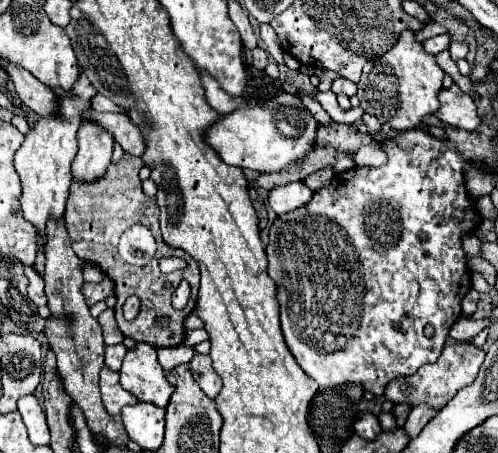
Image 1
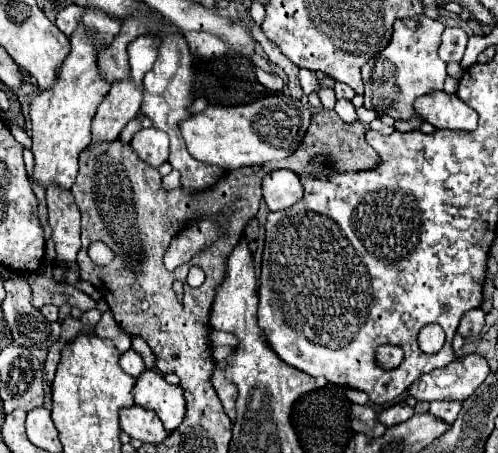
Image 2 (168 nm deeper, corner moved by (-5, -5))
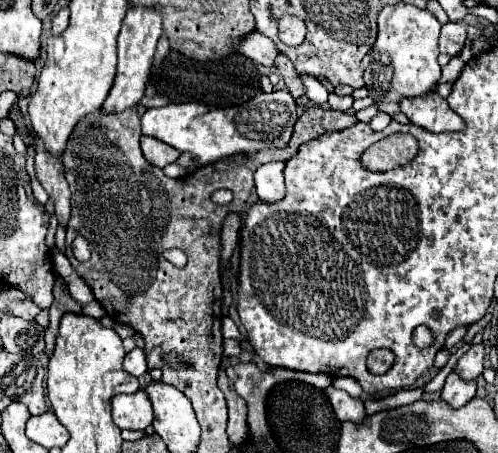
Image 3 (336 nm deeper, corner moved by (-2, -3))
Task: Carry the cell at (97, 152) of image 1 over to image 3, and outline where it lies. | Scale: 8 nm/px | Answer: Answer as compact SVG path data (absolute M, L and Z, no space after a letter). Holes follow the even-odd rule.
M142 6L130 8L126 12L126 18L122 22L122 30L118 36L118 72L114 78L114 86L100 108L104 114L106 112L120 114L126 108L134 108L142 100L144 88L150 80L152 60L156 54L156 44L158 44L160 34L162 34L162 16L160 14L156 14L148 8L142 8Z

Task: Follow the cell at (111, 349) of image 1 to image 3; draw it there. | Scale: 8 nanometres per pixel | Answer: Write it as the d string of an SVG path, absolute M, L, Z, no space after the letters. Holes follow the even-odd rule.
M134 348L132 352L126 354L126 358L124 358L124 370L128 374L132 374L132 376L142 376L148 370L146 356L144 356L144 352L140 348Z

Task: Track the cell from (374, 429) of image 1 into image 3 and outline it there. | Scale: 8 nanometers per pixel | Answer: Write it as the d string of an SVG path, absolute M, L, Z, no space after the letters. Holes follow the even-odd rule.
M328 386L324 392L328 394L330 404L332 404L338 420L342 420L342 422L348 420L348 422L356 422L356 424L366 420L368 414L366 414L364 404L362 404L360 398L352 398L348 392L336 390L336 388L332 388L332 386Z

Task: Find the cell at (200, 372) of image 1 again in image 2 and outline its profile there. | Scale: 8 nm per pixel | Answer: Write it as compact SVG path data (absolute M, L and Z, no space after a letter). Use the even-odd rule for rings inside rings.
M215 368L211 380L213 380L213 386L215 386L215 390L217 390L221 402L223 402L223 408L225 408L227 416L235 422L235 398L237 398L237 386L235 386L233 382L229 382L229 380L225 378L225 372L219 370L219 368Z

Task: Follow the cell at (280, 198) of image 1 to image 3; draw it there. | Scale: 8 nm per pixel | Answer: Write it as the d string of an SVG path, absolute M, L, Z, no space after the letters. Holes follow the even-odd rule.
M270 162L262 164L254 172L256 192L262 202L278 202L284 198L284 162Z

